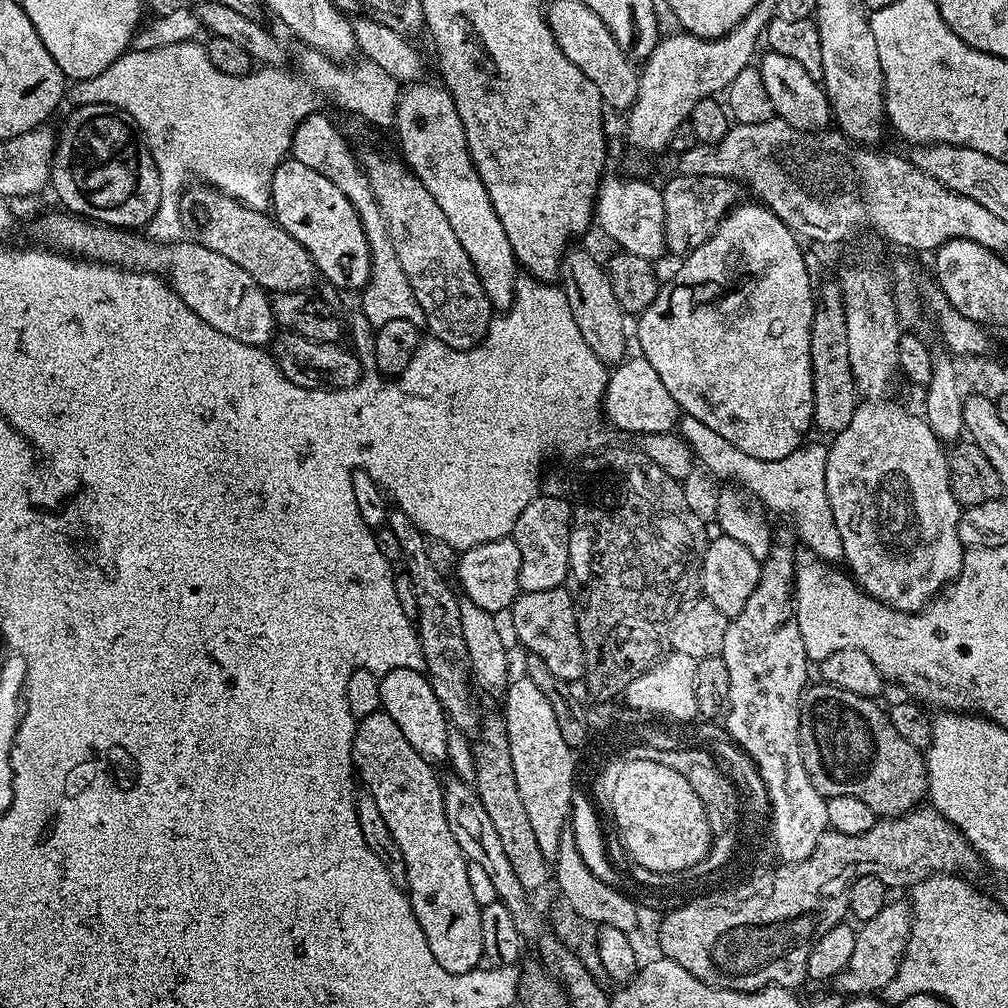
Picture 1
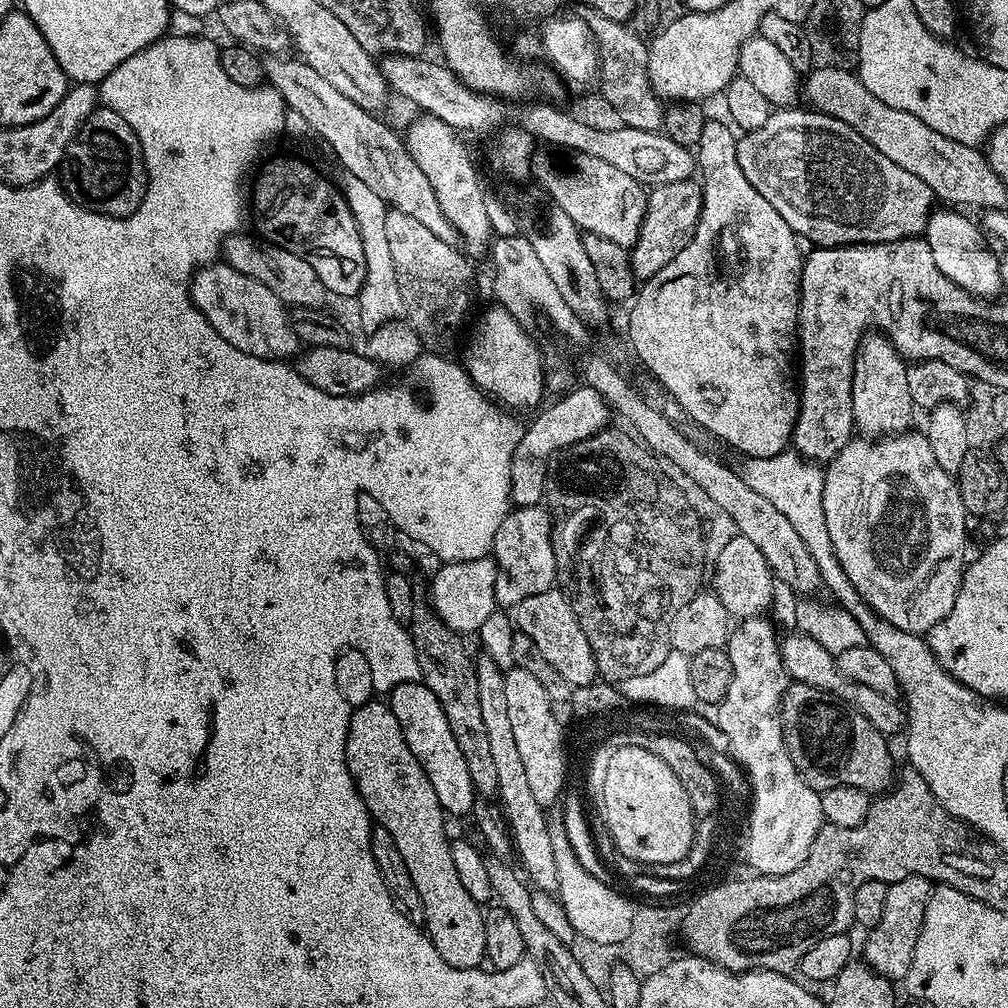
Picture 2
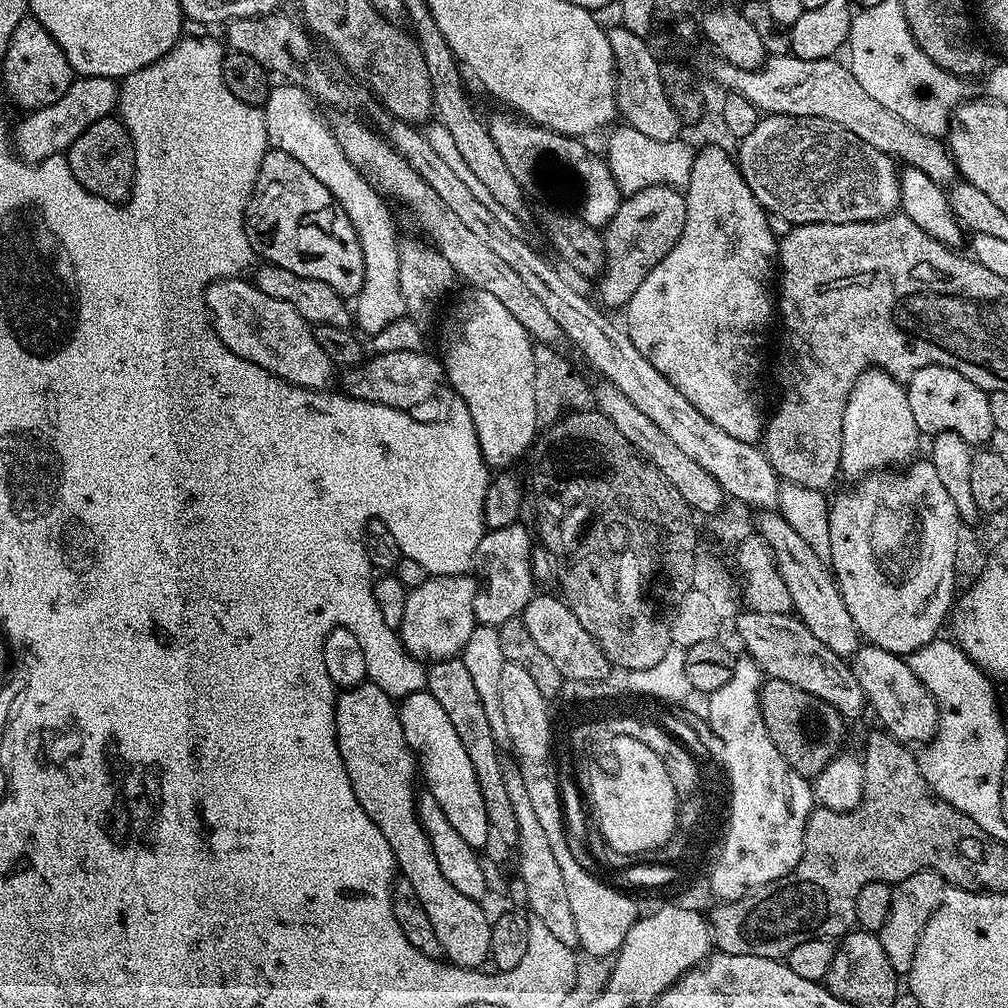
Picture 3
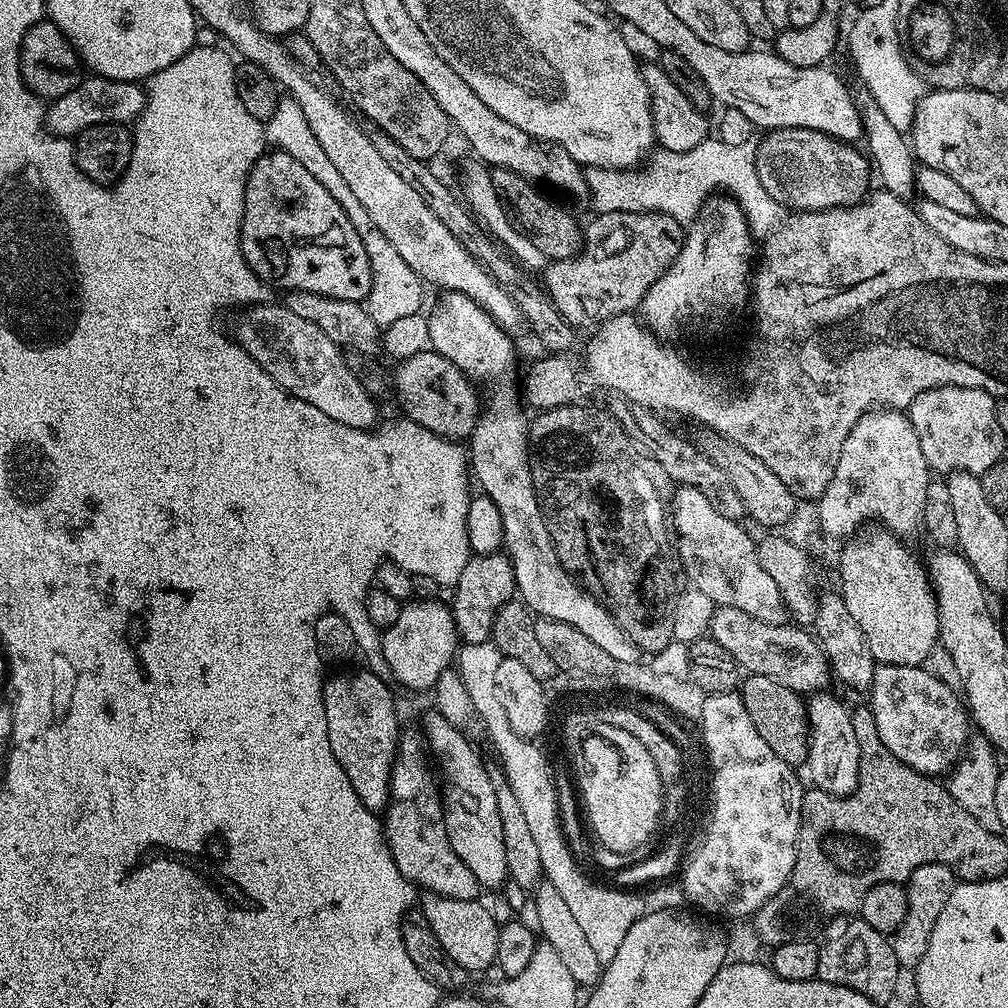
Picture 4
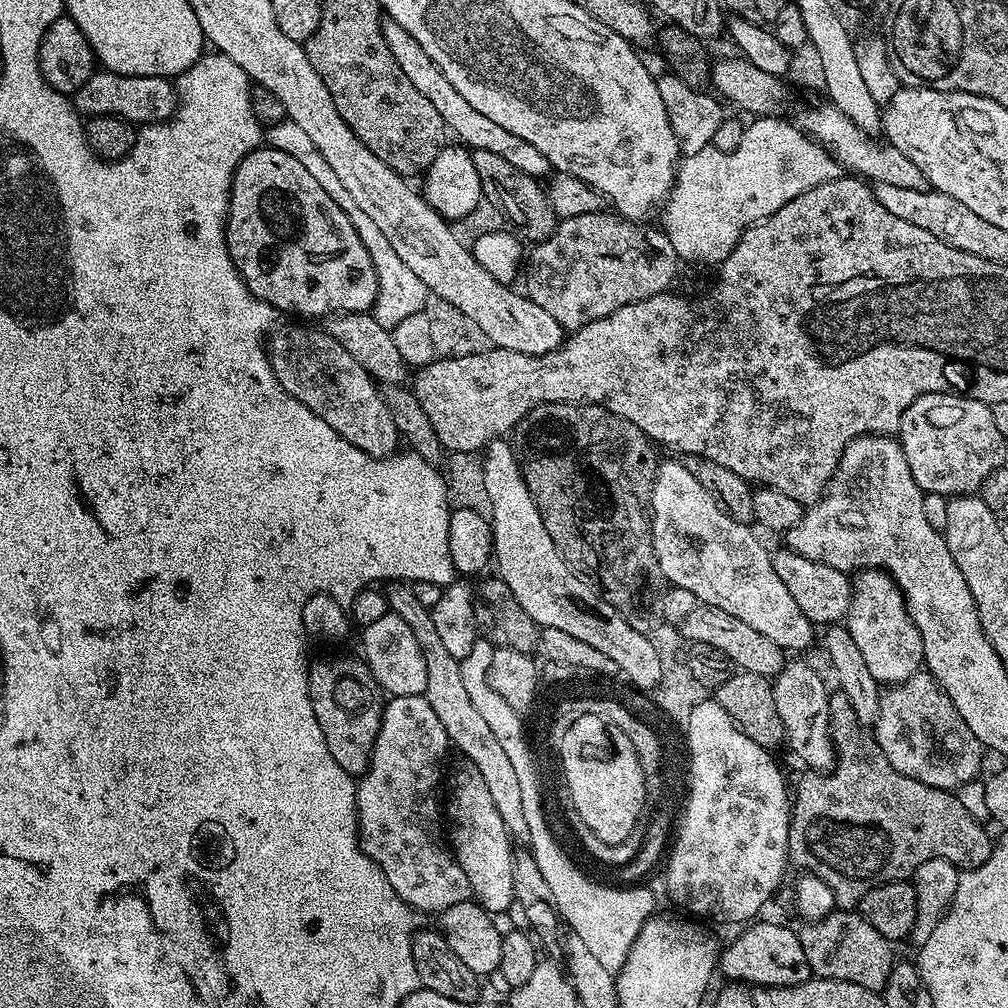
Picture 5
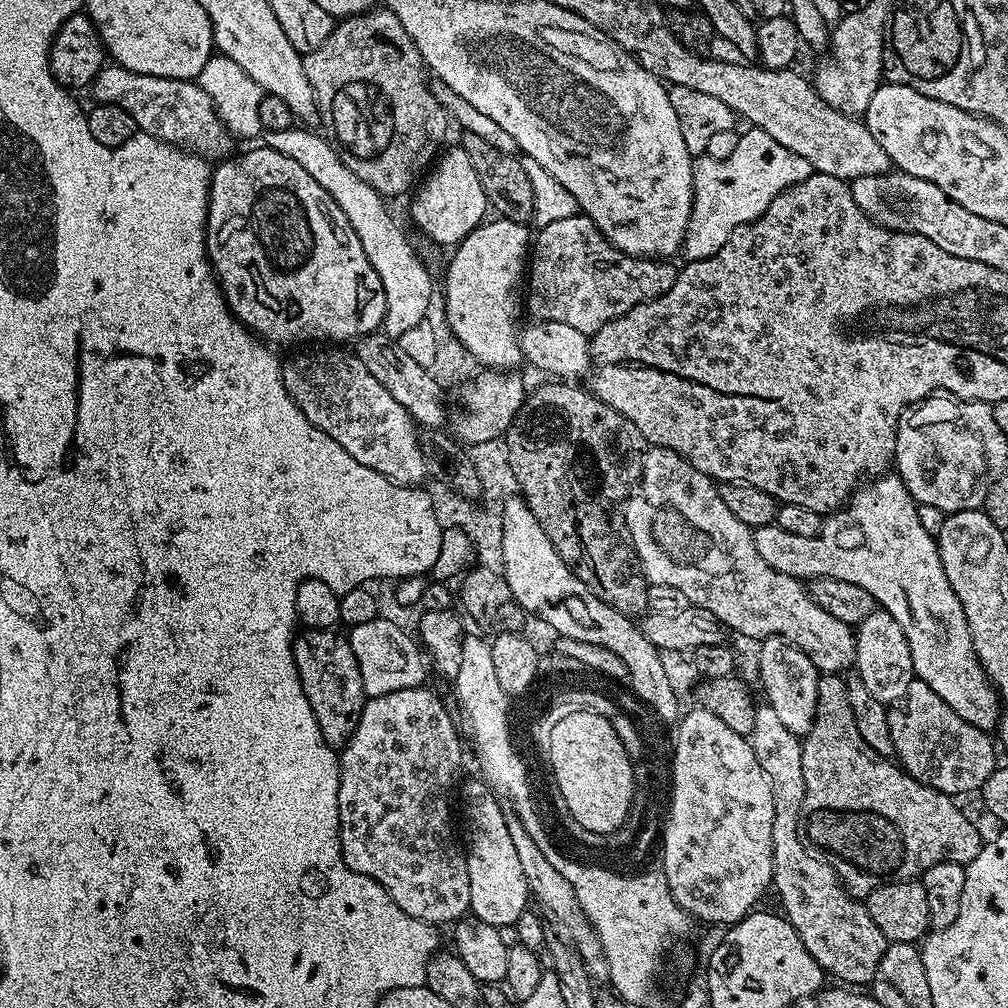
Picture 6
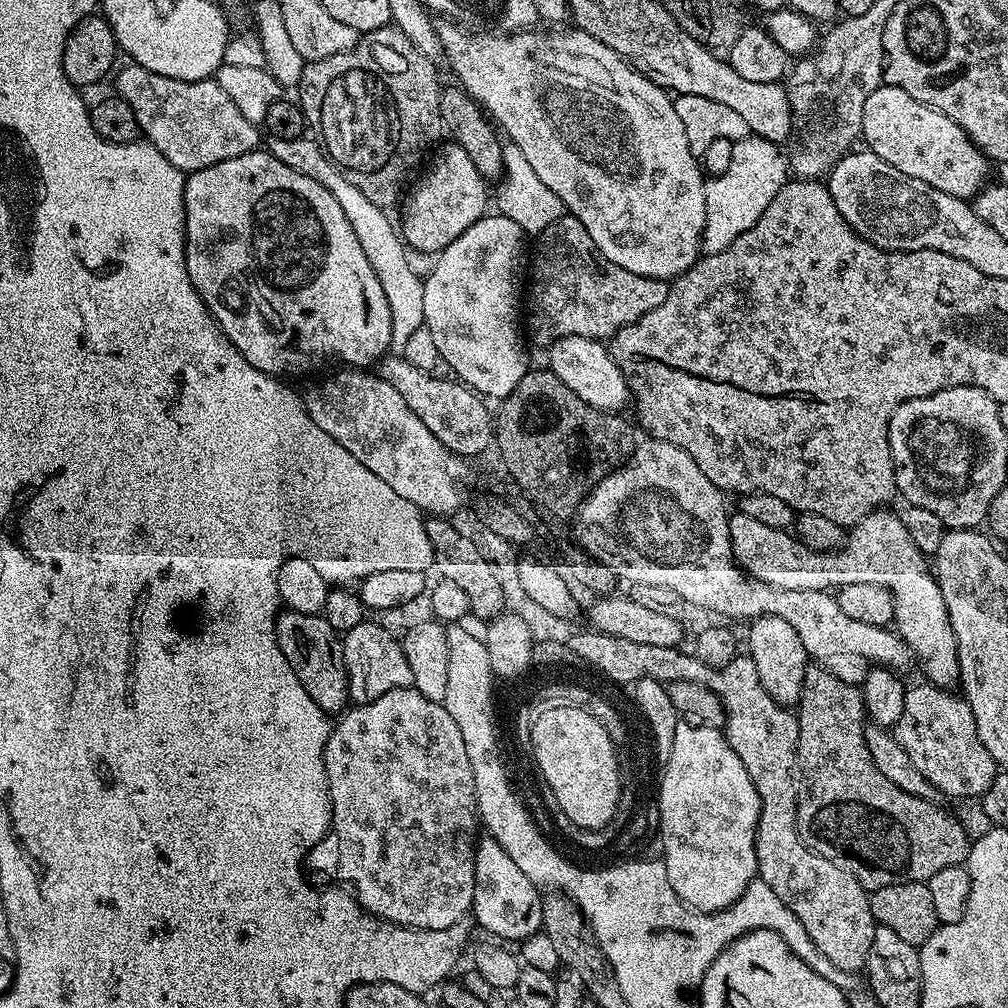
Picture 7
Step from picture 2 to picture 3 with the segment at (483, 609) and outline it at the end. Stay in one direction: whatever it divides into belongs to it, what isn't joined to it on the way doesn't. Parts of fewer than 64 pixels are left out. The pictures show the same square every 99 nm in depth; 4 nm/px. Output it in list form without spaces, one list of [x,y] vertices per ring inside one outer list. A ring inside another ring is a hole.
[[[432,574],[422,586],[411,589],[406,598],[406,615],[398,629],[405,650],[417,658],[432,656],[433,661],[459,657],[477,626],[474,614],[477,583],[472,574]]]

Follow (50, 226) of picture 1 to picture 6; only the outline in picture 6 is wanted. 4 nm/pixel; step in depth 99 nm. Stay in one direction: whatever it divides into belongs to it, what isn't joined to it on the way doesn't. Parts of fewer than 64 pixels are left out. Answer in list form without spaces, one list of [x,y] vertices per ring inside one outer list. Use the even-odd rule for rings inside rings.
[[[332,346],[329,352],[304,352],[301,356],[296,356],[293,360],[285,359],[282,367],[284,369],[284,385],[294,398],[294,402],[310,418],[318,430],[330,434],[350,458],[362,462],[364,468],[378,470],[388,481],[405,486],[420,486],[426,480],[424,463],[422,462],[422,450],[420,449],[420,438],[418,435],[418,425],[412,419],[411,414],[402,406],[398,406],[398,401],[394,399],[374,374],[362,366],[360,359],[356,357],[355,351],[339,352],[339,347]]]

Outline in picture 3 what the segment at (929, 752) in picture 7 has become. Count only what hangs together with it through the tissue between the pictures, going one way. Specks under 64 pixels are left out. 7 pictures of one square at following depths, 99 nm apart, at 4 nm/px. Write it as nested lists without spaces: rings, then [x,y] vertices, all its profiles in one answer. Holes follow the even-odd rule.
[[[865,643],[850,657],[850,667],[854,678],[858,678],[858,686],[862,686],[864,699],[871,711],[872,708],[876,711],[878,719],[888,720],[888,735],[909,746],[923,746],[931,740],[940,721],[940,711],[930,690],[914,678],[914,670],[910,670],[905,657]]]

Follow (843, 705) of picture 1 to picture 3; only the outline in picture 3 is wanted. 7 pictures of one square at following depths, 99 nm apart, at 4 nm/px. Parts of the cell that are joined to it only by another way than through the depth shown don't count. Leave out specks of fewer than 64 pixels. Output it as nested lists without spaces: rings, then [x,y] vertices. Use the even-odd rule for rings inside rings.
[[[765,679],[760,686],[760,709],[778,754],[786,758],[788,767],[797,776],[816,777],[843,749],[840,747],[844,744],[844,717],[834,706],[814,698],[814,694],[806,694],[806,690],[798,690],[798,686],[790,686],[790,682]]]

